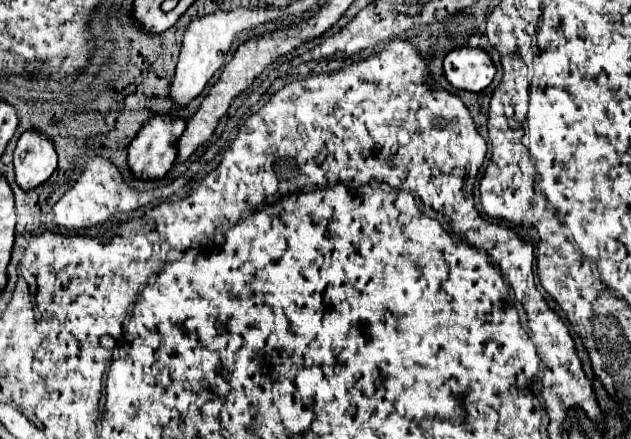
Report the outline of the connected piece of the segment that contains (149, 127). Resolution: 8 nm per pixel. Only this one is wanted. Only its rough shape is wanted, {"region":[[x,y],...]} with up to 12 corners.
{"region":[[153,116],[129,144],[131,172],[163,178],[187,122]]}

